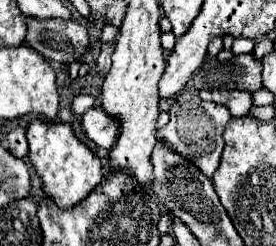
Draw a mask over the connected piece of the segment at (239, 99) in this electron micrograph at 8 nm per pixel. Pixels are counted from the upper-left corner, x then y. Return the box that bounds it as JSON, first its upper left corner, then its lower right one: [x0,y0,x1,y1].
[202,89,252,117]

